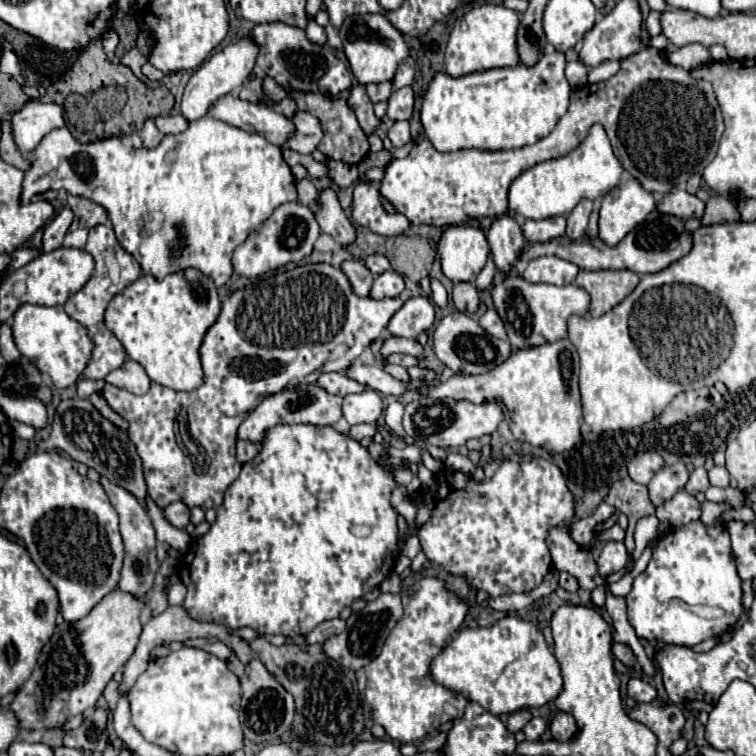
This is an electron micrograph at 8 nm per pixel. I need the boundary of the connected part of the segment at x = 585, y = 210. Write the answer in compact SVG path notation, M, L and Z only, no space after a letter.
M584 198L578 202L578 206L568 214L568 228L566 228L566 234L568 238L580 238L580 234L584 234L586 226L588 226L588 218L590 218L590 212L592 212L592 206L594 202Z

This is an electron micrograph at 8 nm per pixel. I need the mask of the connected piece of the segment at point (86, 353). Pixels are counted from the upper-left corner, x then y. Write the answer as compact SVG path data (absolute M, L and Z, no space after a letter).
M22 304L12 318L12 330L20 354L28 358L32 364L36 364L42 374L48 374L58 390L64 390L82 378L92 358L94 342L88 336L86 326L70 318L64 306L46 308L46 306Z

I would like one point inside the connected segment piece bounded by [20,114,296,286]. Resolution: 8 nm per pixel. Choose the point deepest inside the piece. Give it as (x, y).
(213, 184)

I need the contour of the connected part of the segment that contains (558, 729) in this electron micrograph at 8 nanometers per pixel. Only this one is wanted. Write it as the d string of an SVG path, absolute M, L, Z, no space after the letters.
M558 712L550 722L550 732L552 732L552 738L558 742L570 740L576 734L576 720L570 714Z

